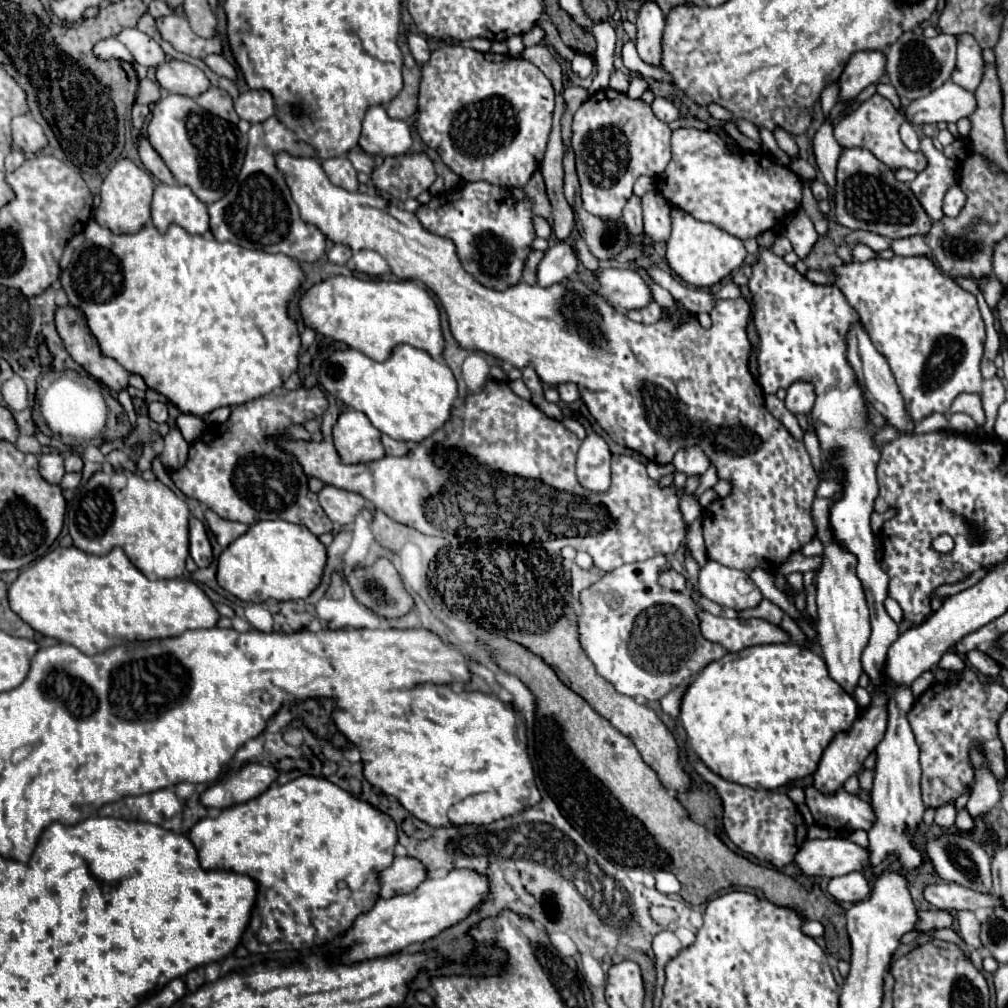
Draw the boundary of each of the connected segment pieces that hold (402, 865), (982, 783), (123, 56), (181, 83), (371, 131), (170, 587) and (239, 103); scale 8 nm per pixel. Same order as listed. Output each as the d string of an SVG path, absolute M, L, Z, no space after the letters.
M395 858L393 864L385 870L379 872L379 894L381 898L393 898L395 894L405 894L405 892L411 892L415 890L421 882L425 880L425 868L421 866L421 862L417 862L415 858Z
M971 750L971 762L973 762L977 774L975 774L975 788L967 802L967 812L971 814L973 820L981 820L997 806L997 802L1001 798L999 782L993 778L989 768L985 766L985 758L981 752Z
M107 38L105 42L99 42L95 46L95 54L97 58L117 58L123 62L133 62L133 54L121 46L121 42L117 42L115 38Z
M165 60L157 66L157 82L169 94L183 94L195 98L209 90L207 76L197 68L181 60Z
M375 106L365 114L359 146L373 156L403 156L411 150L411 132L407 122L391 120L383 106Z
M59 546L21 570L17 580L9 586L7 596L11 610L35 632L59 642L69 642L85 654L97 654L101 650L107 650L109 646L115 646L117 642L129 642L133 638L169 638L179 636L185 630L213 628L219 618L213 602L197 584L179 578L149 580L129 562L121 548L113 548L105 556L91 556L75 546Z
M247 90L239 94L239 98L233 102L235 112L241 120L247 120L249 124L265 122L275 114L273 96L267 90Z

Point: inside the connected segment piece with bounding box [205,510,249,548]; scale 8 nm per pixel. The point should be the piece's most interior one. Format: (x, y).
(224, 531)

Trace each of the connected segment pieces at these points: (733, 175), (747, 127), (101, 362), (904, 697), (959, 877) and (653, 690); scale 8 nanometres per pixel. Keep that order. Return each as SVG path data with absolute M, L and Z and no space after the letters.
M677 128L671 136L671 162L667 164L665 172L657 176L657 188L665 196L671 206L677 206L697 220L711 222L727 230L739 240L755 238L765 230L773 230L781 224L783 216L789 216L801 206L801 180L785 166L777 166L765 154L733 154L727 150L725 142L709 130L697 128Z
M735 122L735 124L737 124L737 128L739 128L747 138L755 140L755 142L761 146L761 136L759 136L759 128L757 128L757 126L753 126L751 122Z
M59 306L57 308L57 314L55 314L55 322L57 322L57 332L61 334L63 338L63 344L67 348L67 352L71 354L71 358L83 366L95 380L99 380L101 384L105 384L109 390L113 392L121 392L121 390L127 390L129 388L129 372L119 366L113 358L105 358L101 356L101 350L97 346L97 340L93 338L87 322L85 322L85 316L81 314L81 310L77 310L75 306Z
M909 688L905 690L889 690L889 724L885 738L877 746L877 764L875 764L875 780L871 790L871 808L875 812L875 822L869 830L869 850L871 864L881 864L889 856L895 856L901 870L917 870L923 864L923 852L919 850L917 830L925 806L921 802L919 778L919 748L915 744L911 726L907 722L907 712L911 710L915 698Z
M945 832L939 840L927 844L927 856L931 858L939 878L957 882L961 886L969 886L971 890L991 892L991 858L969 836Z
M659 554L645 562L619 566L581 594L581 604L577 608L581 648L591 658L597 672L607 678L617 692L625 696L659 700L683 682L689 682L689 678L693 678L693 674L697 674L697 670L701 670L705 662L713 662L713 658L723 658L727 654L721 644L703 638L699 628L699 612L703 608L695 602L695 598L665 590L657 584L657 574L663 570L659 566L665 564L665 556Z

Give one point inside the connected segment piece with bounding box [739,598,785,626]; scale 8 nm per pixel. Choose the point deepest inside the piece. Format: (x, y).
(768, 610)

